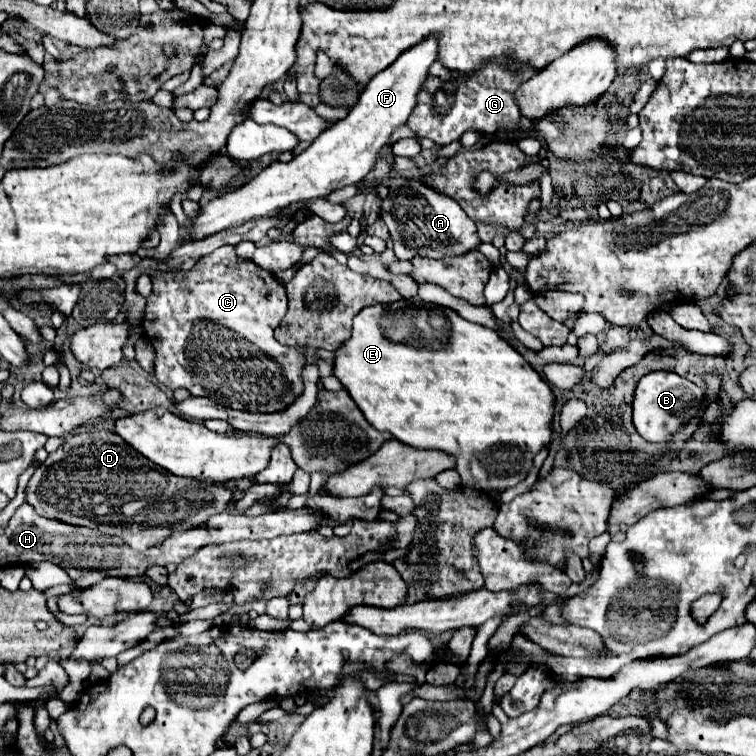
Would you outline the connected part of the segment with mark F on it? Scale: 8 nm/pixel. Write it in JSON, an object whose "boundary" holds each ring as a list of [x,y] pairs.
{"boundary":[[[429,35],[415,47],[405,49],[389,69],[383,69],[367,83],[351,113],[325,129],[303,153],[295,155],[289,163],[273,161],[239,189],[227,191],[201,207],[199,215],[187,221],[189,237],[193,241],[205,239],[217,231],[229,229],[231,225],[239,227],[253,217],[273,215],[289,203],[327,197],[335,189],[359,183],[373,169],[379,151],[389,145],[391,133],[409,119],[413,103],[417,103],[417,91],[421,91],[421,83],[425,83],[425,75],[429,65],[437,59],[437,51],[437,35]]]}

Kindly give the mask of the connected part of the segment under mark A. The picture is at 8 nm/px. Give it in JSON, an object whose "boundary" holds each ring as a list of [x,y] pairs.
{"boundary":[[[391,179],[387,183],[389,197],[381,205],[383,221],[389,229],[393,251],[397,259],[411,261],[415,257],[443,259],[453,255],[465,255],[479,249],[481,239],[477,235],[477,225],[469,219],[461,205],[451,197],[433,191],[417,179]]]}

